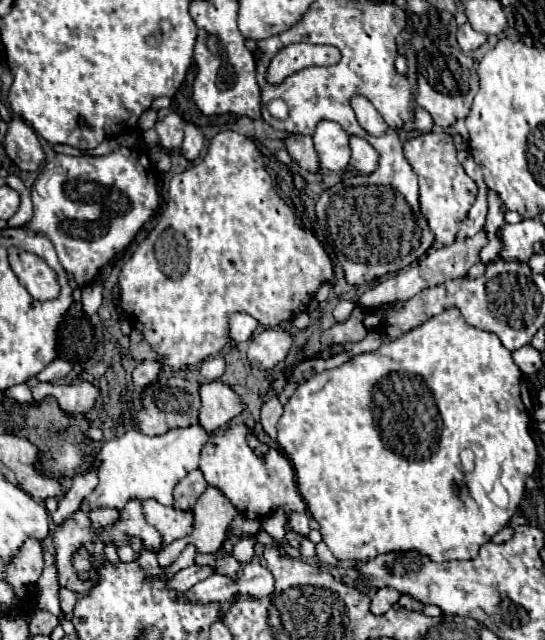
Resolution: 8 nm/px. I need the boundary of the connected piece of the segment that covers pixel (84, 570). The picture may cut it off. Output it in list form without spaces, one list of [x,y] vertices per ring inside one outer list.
[[[80,548],[78,552],[74,552],[72,564],[74,564],[76,574],[78,574],[82,580],[90,580],[90,576],[92,576],[92,562],[90,562],[90,554],[88,554],[86,548]]]

